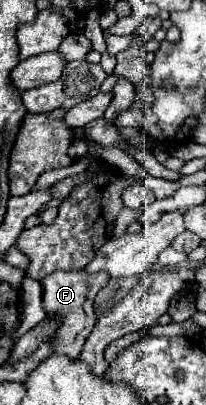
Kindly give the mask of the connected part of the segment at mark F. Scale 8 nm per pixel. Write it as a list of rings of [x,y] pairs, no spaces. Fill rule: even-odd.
[[[83,269],[81,271],[55,271],[49,277],[41,281],[43,285],[43,309],[49,317],[57,317],[61,321],[57,333],[51,337],[51,347],[53,353],[67,355],[69,359],[77,359],[85,339],[95,327],[95,311],[93,311],[93,299],[97,291],[107,285],[107,273],[95,273],[87,275]]]

